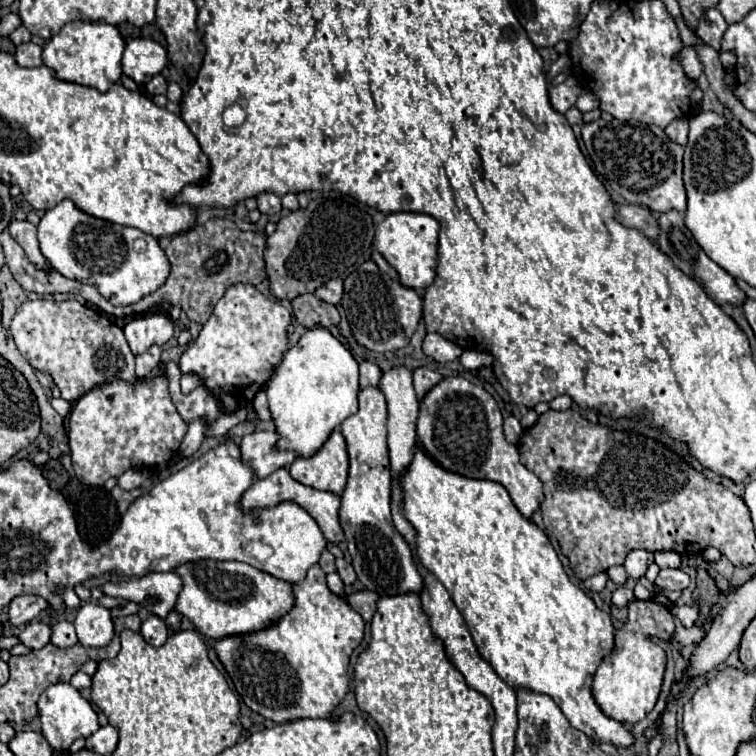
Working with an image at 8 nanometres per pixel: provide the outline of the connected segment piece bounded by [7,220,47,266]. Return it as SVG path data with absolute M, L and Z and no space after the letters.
M11 220L9 222L9 226L7 226L7 230L9 230L9 234L23 246L23 250L29 254L29 260L33 262L33 264L37 264L37 266L47 266L45 262L45 258L43 258L43 254L39 252L39 242L37 242L37 228L31 224L31 222L27 222L27 220Z

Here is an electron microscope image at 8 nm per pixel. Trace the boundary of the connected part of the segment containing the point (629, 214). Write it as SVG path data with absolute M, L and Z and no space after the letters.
M625 204L625 206L619 206L619 212L617 212L617 218L619 222L623 222L625 226L633 226L637 230L641 230L645 236L657 240L659 236L659 224L657 224L657 218L651 214L649 208L645 206L633 206L633 204Z

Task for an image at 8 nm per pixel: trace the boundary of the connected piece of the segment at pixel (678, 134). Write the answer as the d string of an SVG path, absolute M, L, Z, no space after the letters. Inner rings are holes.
M677 118L677 120L673 120L673 122L665 128L665 134L667 134L673 142L677 142L677 144L681 144L681 146L685 146L685 142L687 142L687 132L689 132L689 122L687 122L687 118Z

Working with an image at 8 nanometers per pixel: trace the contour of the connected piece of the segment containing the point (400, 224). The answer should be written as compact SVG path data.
M393 212L375 230L375 250L397 270L405 288L425 290L433 284L437 274L437 236L439 222L429 214L419 212Z

